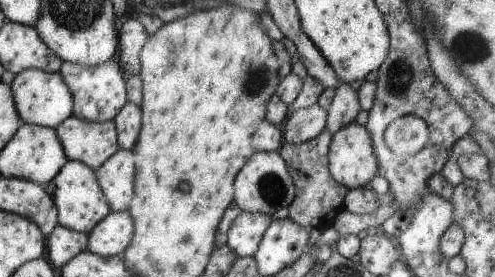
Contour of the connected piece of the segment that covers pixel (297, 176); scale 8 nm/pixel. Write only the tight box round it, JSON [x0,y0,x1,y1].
[278,129,349,231]

